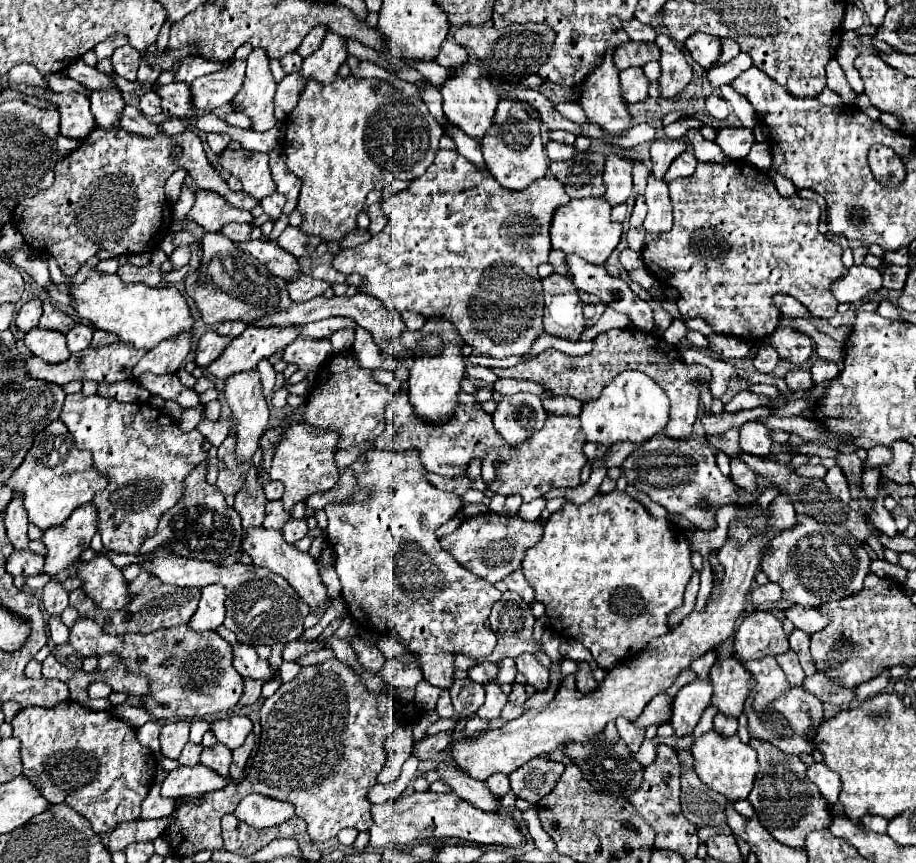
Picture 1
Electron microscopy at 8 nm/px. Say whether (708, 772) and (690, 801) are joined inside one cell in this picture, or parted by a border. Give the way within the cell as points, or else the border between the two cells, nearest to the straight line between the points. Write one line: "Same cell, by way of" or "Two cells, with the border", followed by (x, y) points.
Two cells, with the border (693, 769), (695, 769), (699, 780), (703, 784), (706, 784), (716, 793), (725, 796), (728, 801)

